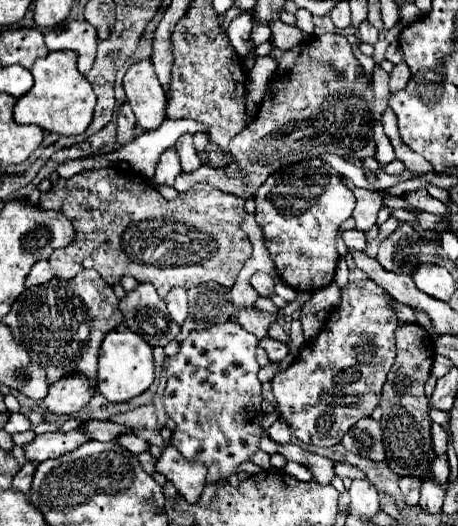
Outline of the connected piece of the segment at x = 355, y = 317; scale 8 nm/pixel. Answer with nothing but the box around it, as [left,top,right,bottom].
[272,279,398,447]

